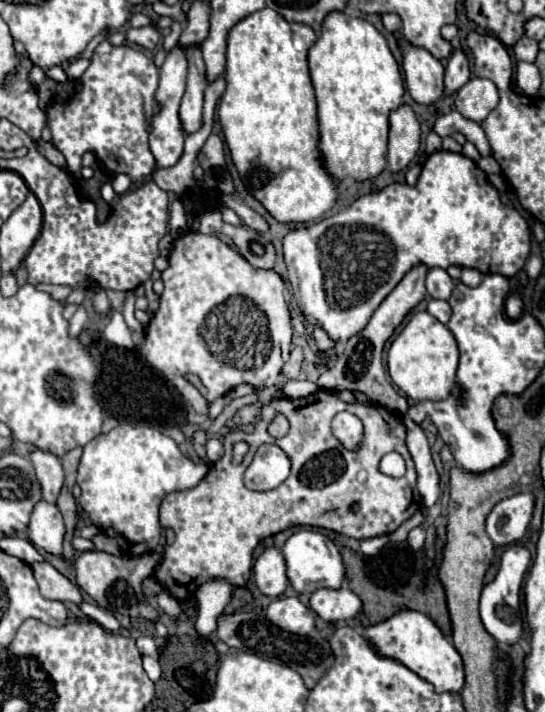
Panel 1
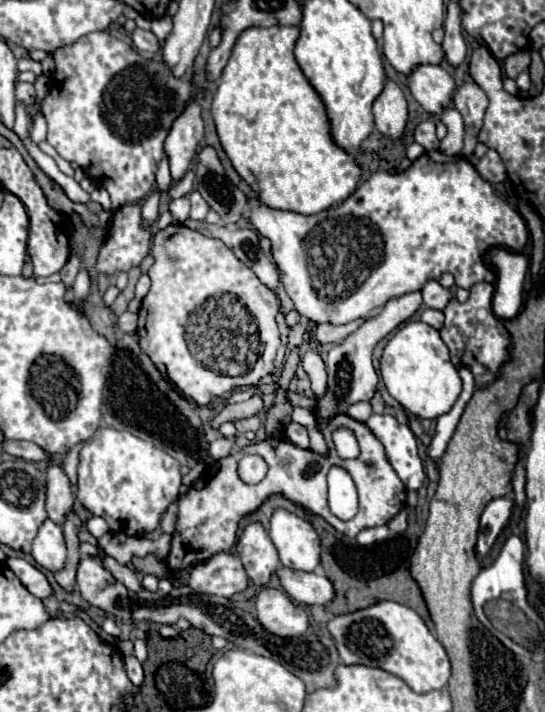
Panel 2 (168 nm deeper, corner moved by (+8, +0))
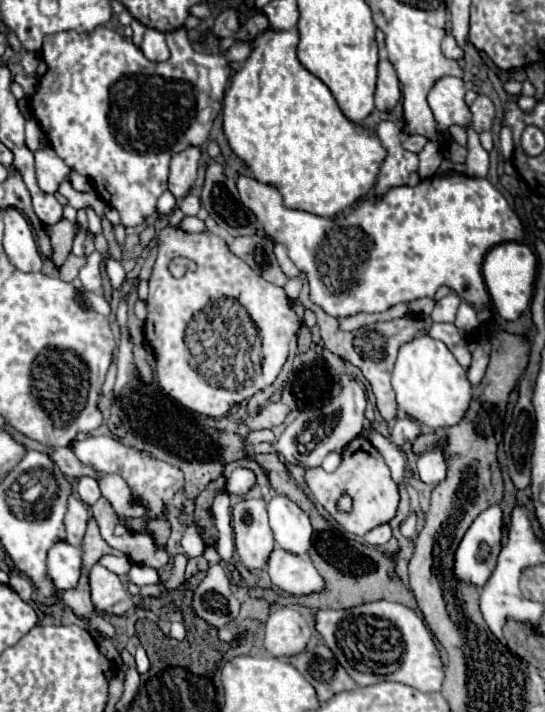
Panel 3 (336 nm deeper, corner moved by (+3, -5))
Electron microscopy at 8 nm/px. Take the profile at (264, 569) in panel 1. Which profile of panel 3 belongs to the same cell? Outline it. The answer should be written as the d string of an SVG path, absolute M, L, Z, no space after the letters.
M241 500L233 508L233 532L239 562L251 570L265 570L275 550L273 532L263 500Z

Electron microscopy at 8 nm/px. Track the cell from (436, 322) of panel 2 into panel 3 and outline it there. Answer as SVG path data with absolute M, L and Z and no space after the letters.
M433 322L431 328L429 328L429 336L435 338L435 340L441 340L449 350L451 354L457 358L457 362L467 368L471 364L471 358L469 358L469 348L465 346L465 338L461 336L461 332L457 330L455 324L439 324L439 322Z

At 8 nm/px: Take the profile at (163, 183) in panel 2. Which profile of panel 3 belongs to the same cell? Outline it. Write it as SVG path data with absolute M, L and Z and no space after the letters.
M165 190L165 192L161 194L159 202L157 202L157 210L159 210L159 214L161 214L161 216L169 216L169 214L173 212L175 204L177 204L175 196L173 196L169 190Z

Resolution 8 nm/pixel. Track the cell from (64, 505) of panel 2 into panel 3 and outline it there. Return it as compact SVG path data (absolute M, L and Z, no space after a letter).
M75 494L69 496L67 500L67 512L65 512L65 540L73 546L81 544L81 538L85 534L85 526L89 520L89 506L83 504Z

